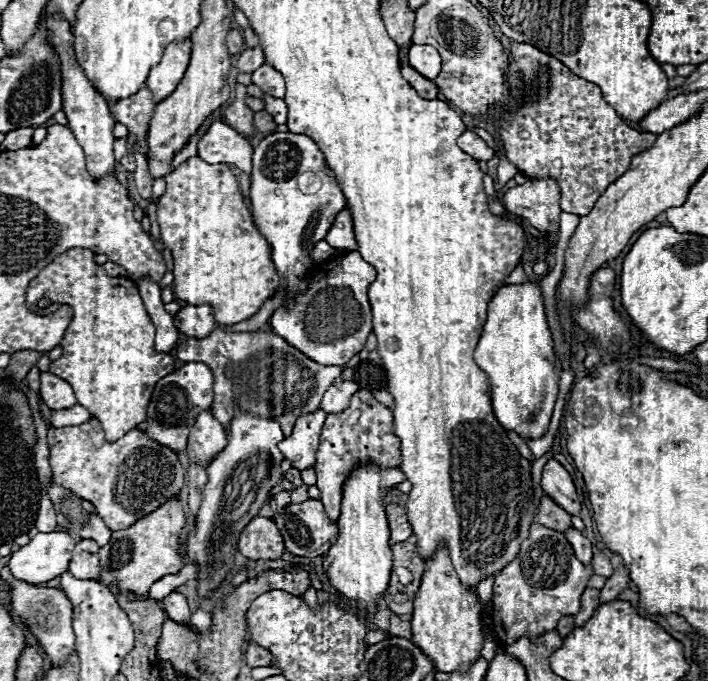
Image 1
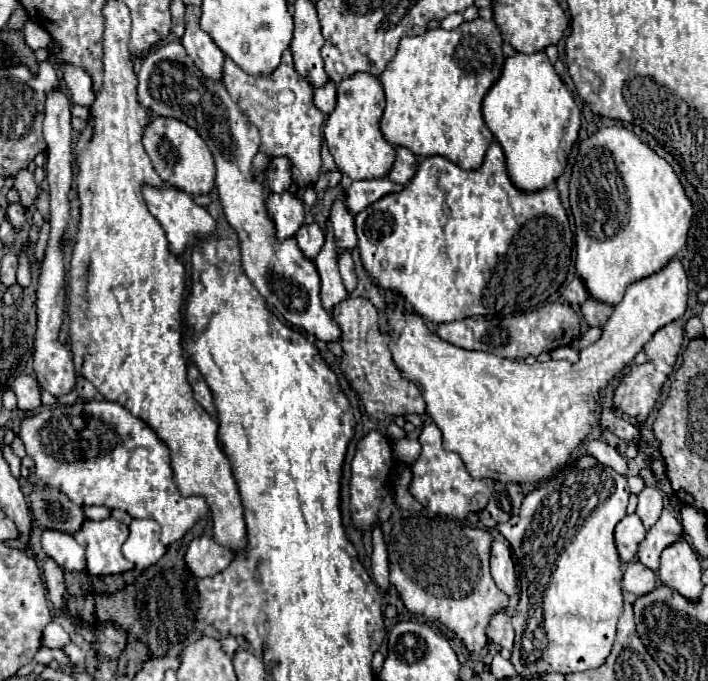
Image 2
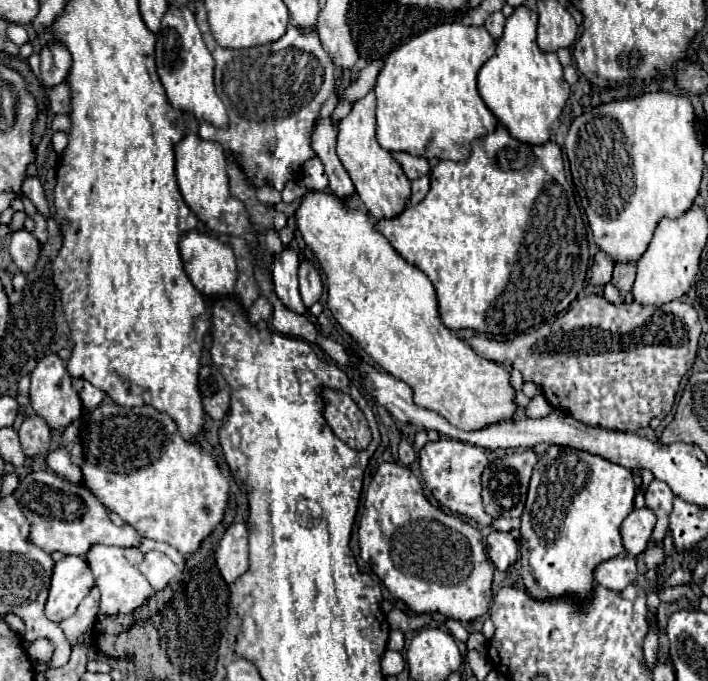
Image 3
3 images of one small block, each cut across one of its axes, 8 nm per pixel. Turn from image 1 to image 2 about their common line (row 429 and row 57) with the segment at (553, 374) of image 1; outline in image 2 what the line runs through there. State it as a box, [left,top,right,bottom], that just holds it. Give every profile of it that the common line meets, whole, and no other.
[482,52,581,190]

